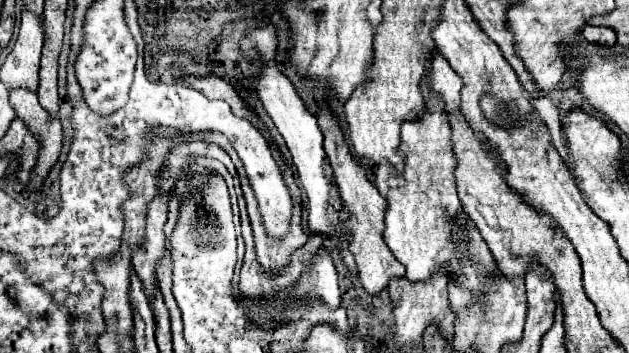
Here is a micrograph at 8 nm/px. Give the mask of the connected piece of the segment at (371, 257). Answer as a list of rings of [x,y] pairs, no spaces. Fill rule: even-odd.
[[[320,110],[318,124],[322,126],[322,132],[324,132],[324,150],[326,150],[326,156],[330,160],[330,166],[334,170],[334,178],[336,178],[336,184],[340,190],[342,206],[348,212],[348,218],[342,222],[342,228],[346,230],[348,246],[358,260],[362,288],[368,294],[376,296],[388,286],[388,282],[392,278],[404,276],[402,264],[398,264],[398,260],[394,260],[394,254],[390,252],[390,248],[386,248],[386,244],[382,244],[382,220],[384,220],[384,212],[386,212],[386,200],[380,196],[376,186],[368,182],[366,172],[352,158],[334,116],[328,110]]]

